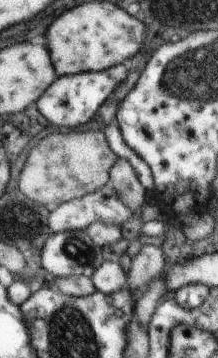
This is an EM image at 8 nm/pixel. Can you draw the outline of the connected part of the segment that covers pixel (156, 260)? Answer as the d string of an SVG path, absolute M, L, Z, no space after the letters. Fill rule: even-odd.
M142 244L138 253L132 257L128 273L126 273L126 288L130 293L140 293L147 289L147 283L157 278L167 264L160 247Z

